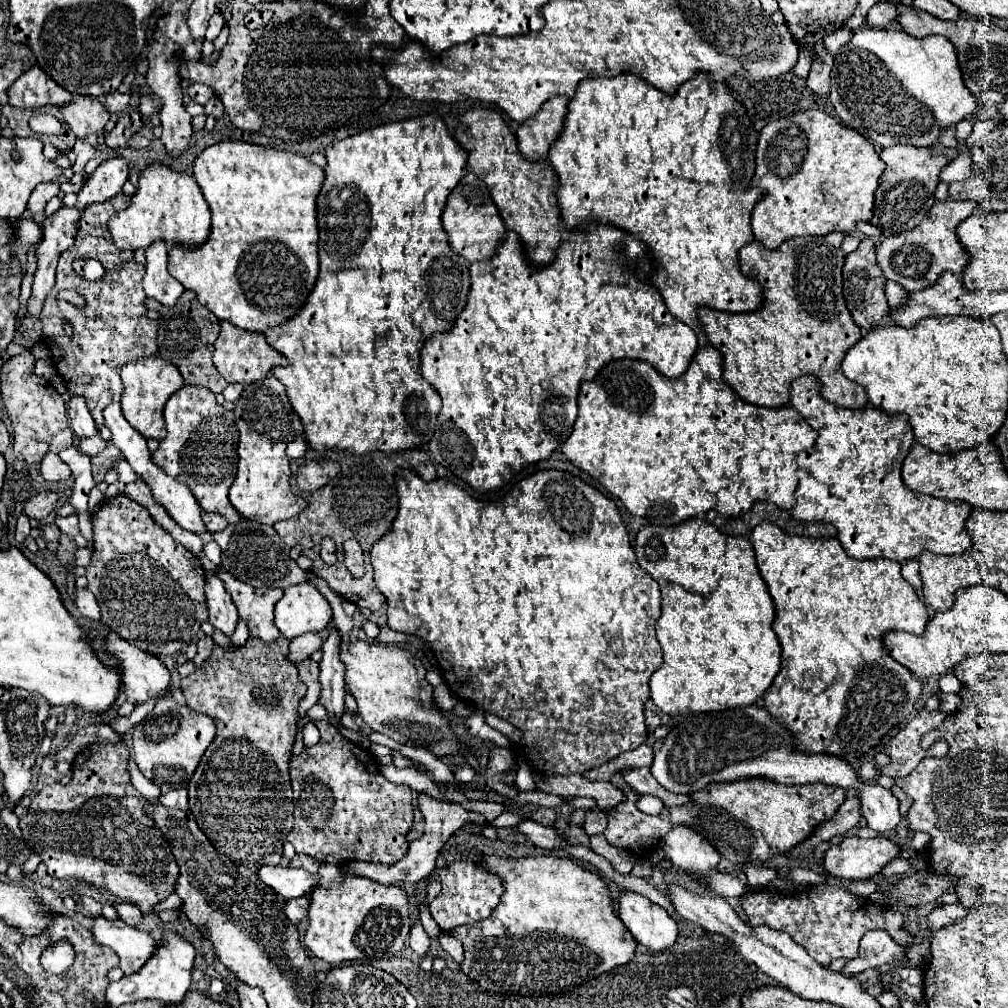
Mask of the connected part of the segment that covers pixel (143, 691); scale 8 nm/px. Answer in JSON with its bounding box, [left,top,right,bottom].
[107,635,171,705]

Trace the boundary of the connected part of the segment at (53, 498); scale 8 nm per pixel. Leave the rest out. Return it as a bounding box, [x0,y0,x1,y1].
[23,491,59,519]

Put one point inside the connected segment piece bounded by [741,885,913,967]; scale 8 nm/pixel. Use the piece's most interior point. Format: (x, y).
(828, 921)

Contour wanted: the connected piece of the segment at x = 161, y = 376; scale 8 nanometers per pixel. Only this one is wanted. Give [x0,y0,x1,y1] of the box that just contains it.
[121,357,183,439]

